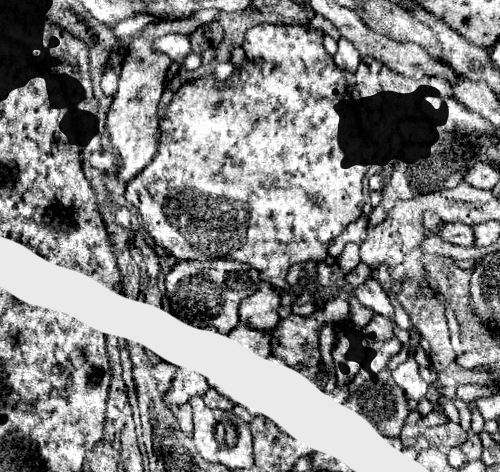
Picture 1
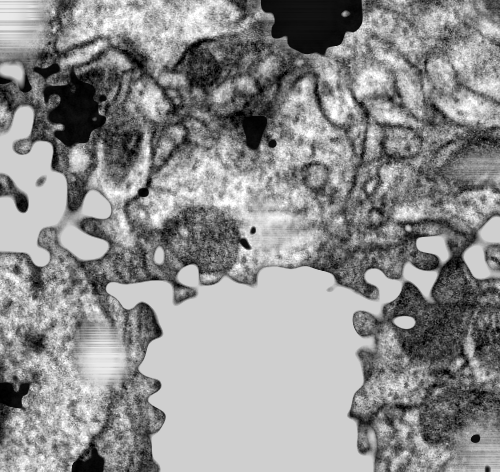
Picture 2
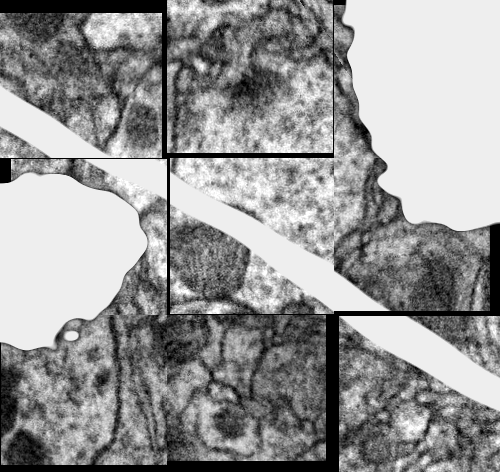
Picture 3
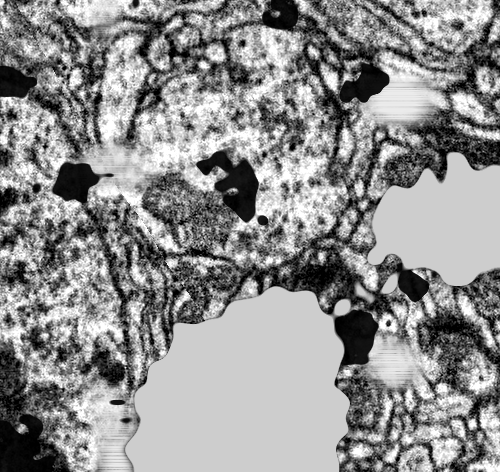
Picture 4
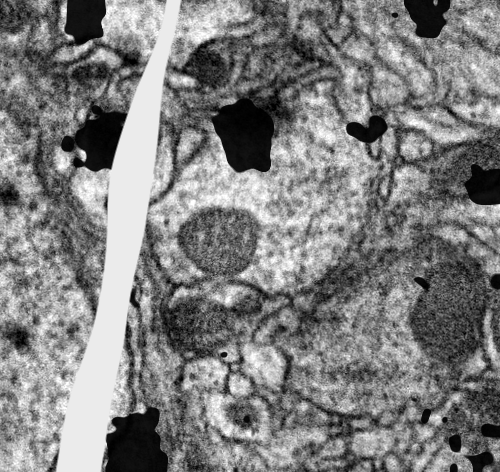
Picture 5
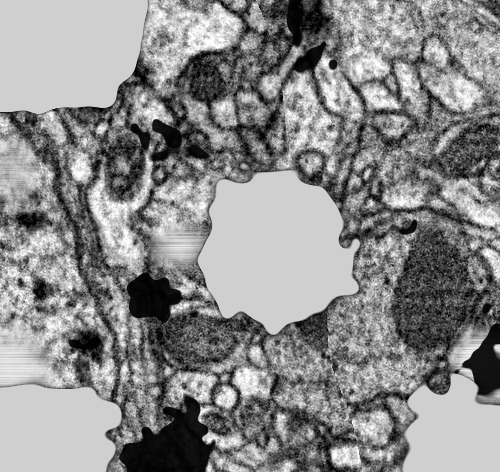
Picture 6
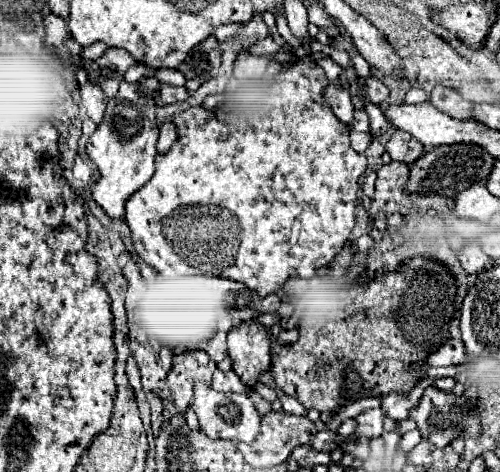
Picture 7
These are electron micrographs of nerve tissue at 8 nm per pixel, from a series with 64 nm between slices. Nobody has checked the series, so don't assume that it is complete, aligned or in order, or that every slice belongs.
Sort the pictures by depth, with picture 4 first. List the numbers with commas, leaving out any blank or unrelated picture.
4, 1, 3, 7, 5, 2, 6

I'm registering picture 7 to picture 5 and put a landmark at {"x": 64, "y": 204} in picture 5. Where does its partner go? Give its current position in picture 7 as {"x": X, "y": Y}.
{"x": 81, "y": 207}

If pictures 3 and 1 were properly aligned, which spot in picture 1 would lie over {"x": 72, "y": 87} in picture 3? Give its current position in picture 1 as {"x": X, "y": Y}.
{"x": 72, "y": 53}

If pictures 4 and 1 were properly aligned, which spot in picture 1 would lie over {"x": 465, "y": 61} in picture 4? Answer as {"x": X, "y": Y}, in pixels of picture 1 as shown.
{"x": 484, "y": 57}

